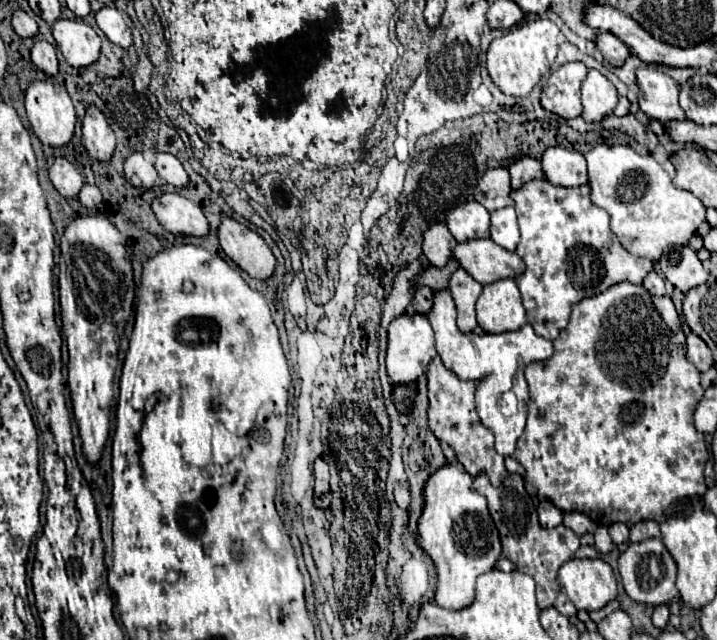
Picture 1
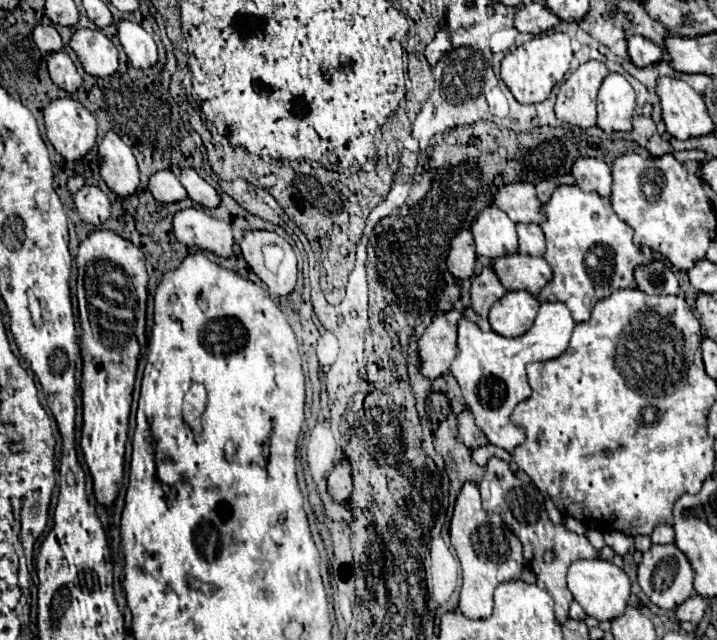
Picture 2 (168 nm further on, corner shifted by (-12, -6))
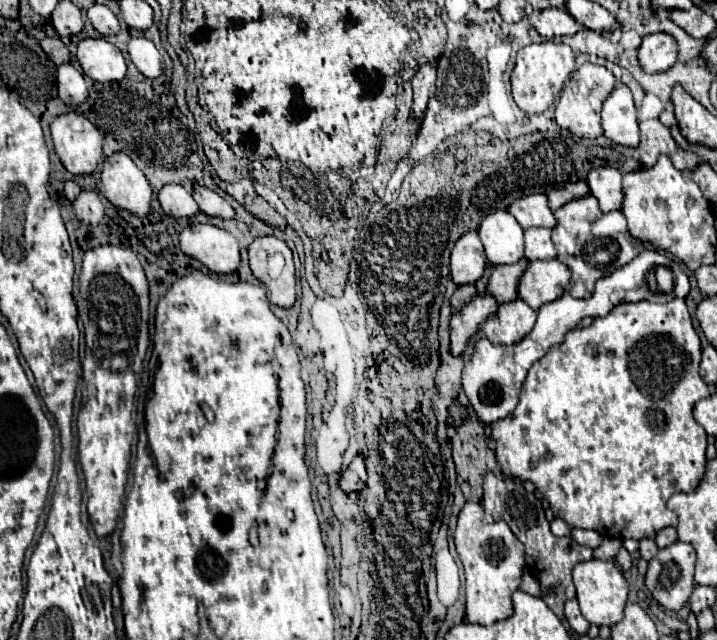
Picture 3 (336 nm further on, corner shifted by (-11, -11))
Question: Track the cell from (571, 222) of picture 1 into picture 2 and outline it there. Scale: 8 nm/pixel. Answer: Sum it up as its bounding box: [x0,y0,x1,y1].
[538,185,654,323]

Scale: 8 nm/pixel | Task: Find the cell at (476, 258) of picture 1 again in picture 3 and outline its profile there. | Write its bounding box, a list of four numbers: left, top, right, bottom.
[519,260,571,310]

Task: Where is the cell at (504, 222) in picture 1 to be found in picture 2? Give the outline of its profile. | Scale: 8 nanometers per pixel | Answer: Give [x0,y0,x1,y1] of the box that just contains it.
[518,223,546,255]

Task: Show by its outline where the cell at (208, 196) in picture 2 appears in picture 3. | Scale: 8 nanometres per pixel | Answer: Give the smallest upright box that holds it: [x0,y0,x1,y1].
[193,186,235,220]

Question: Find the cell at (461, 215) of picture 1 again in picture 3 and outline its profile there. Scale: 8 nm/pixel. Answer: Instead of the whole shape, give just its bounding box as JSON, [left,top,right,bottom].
[479,210,523,264]

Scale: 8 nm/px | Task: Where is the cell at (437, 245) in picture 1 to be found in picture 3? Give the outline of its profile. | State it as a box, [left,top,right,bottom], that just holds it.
[451,230,487,286]

